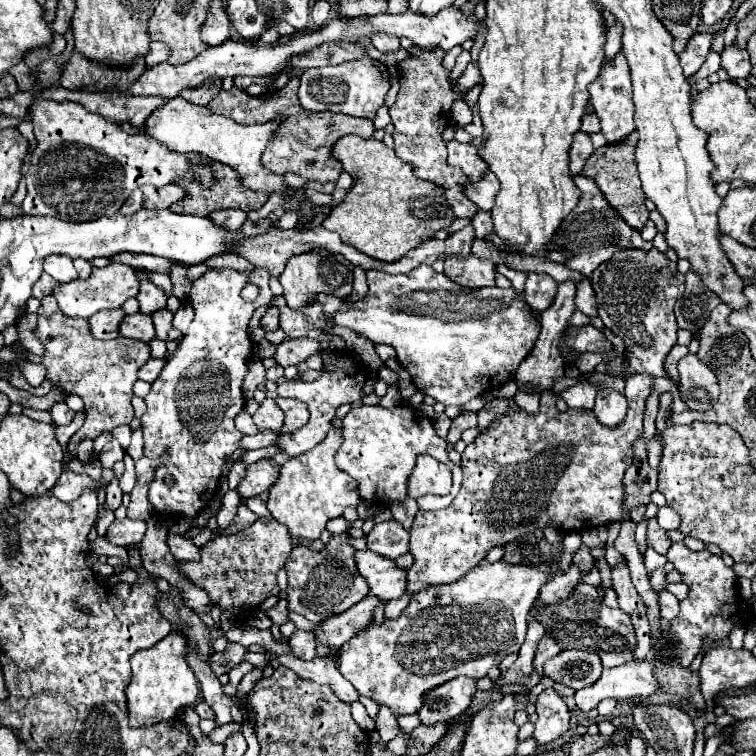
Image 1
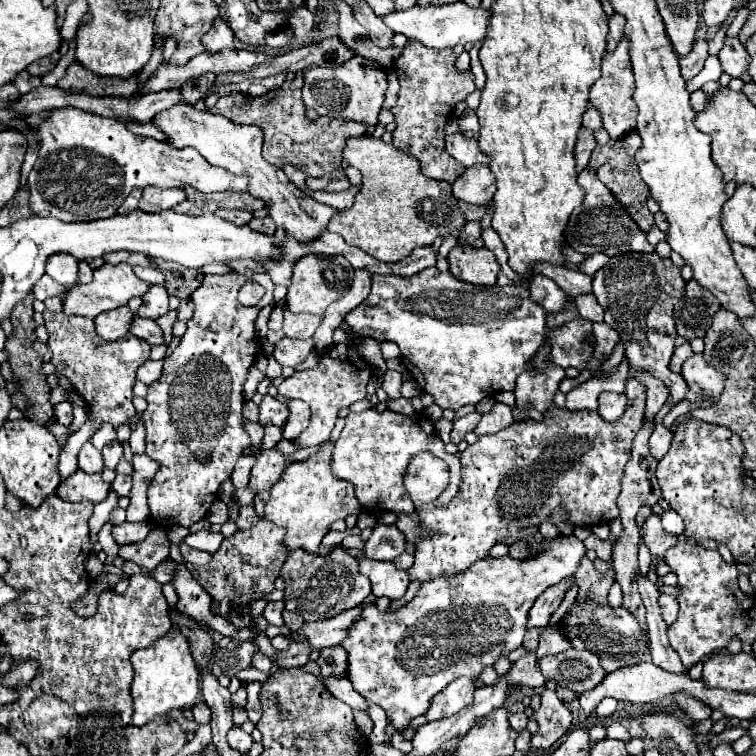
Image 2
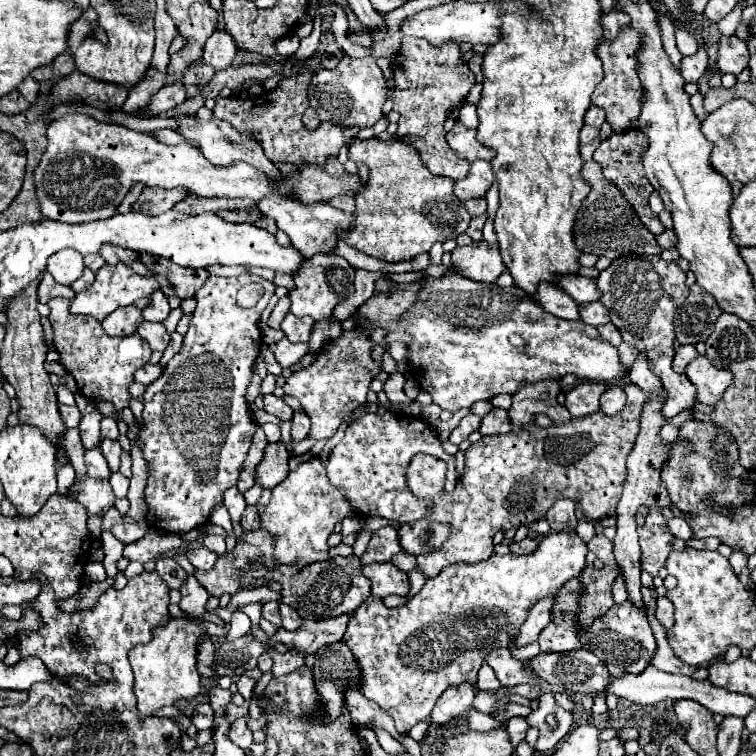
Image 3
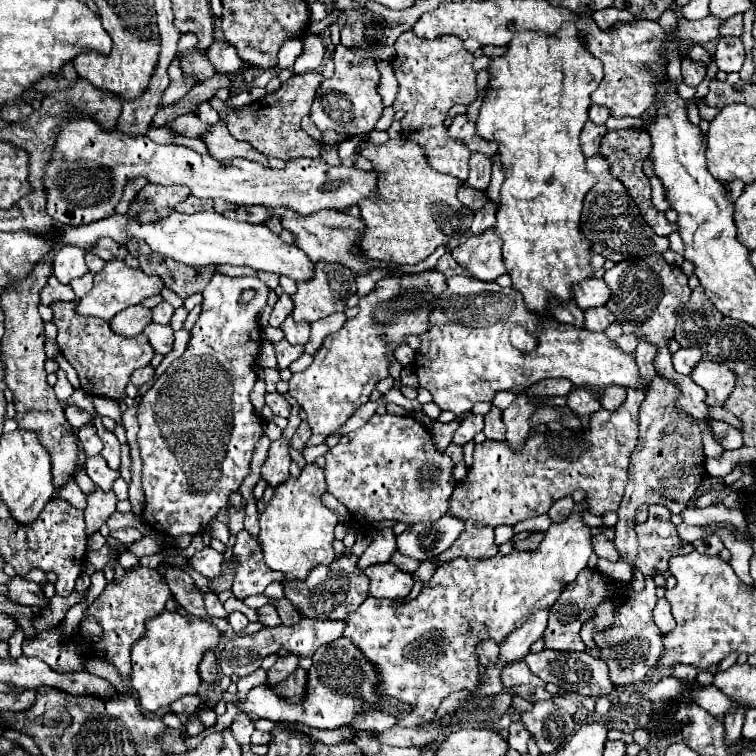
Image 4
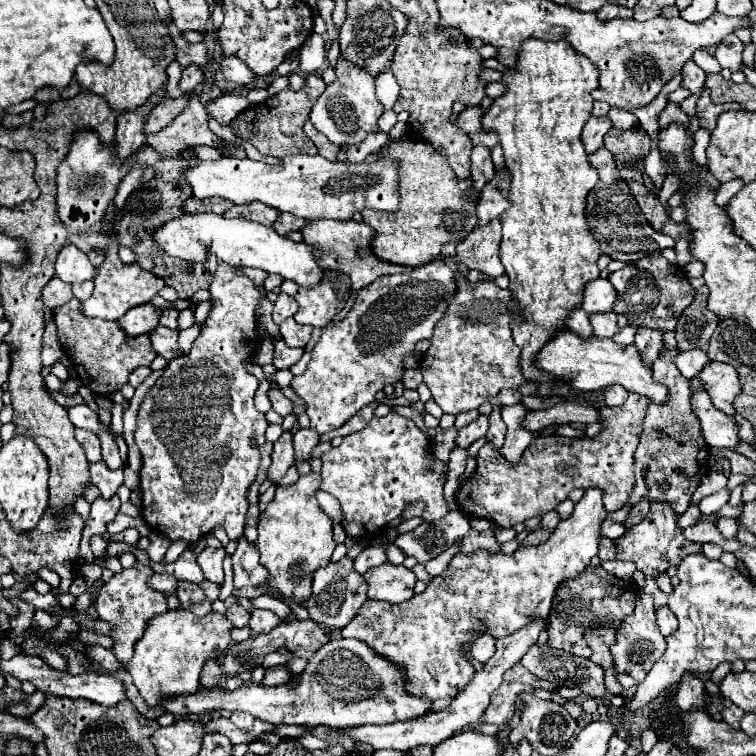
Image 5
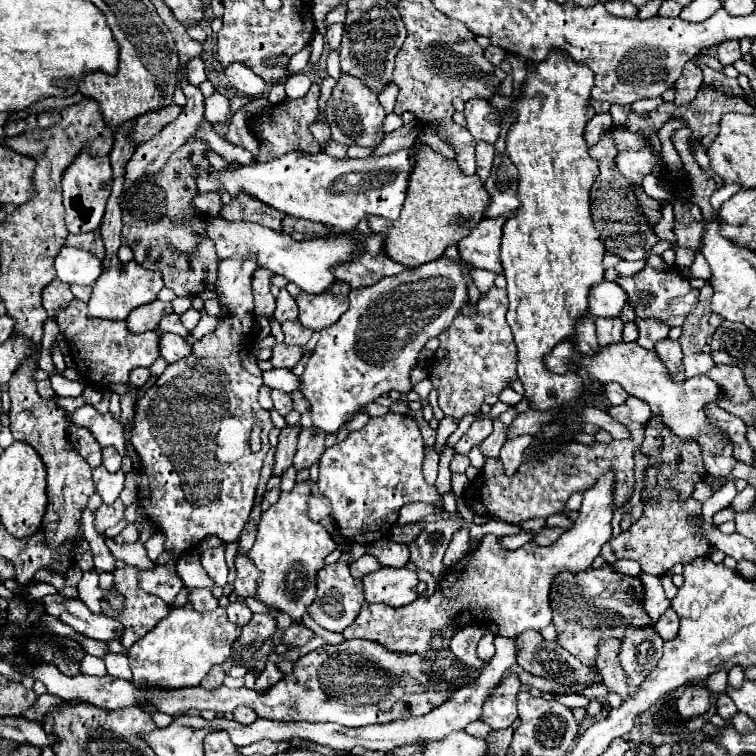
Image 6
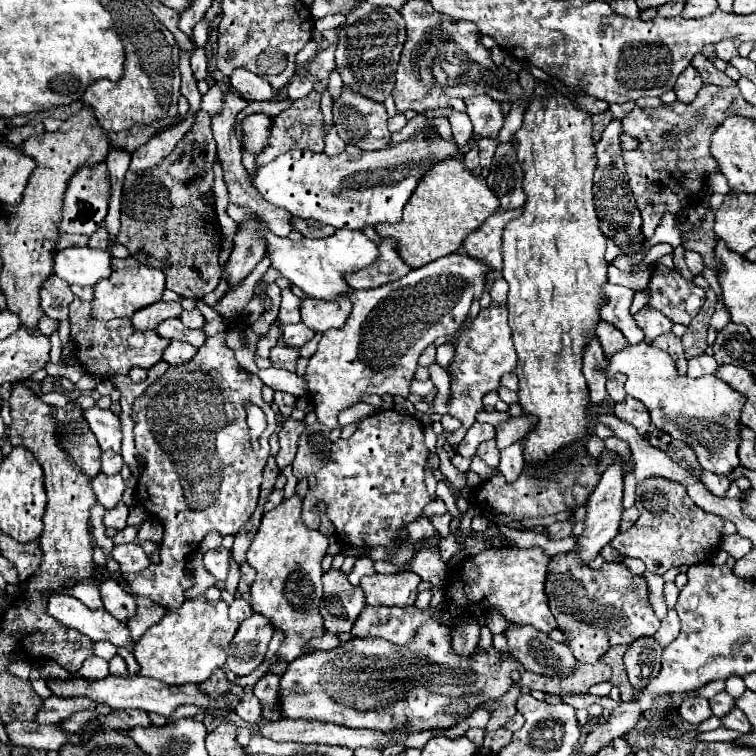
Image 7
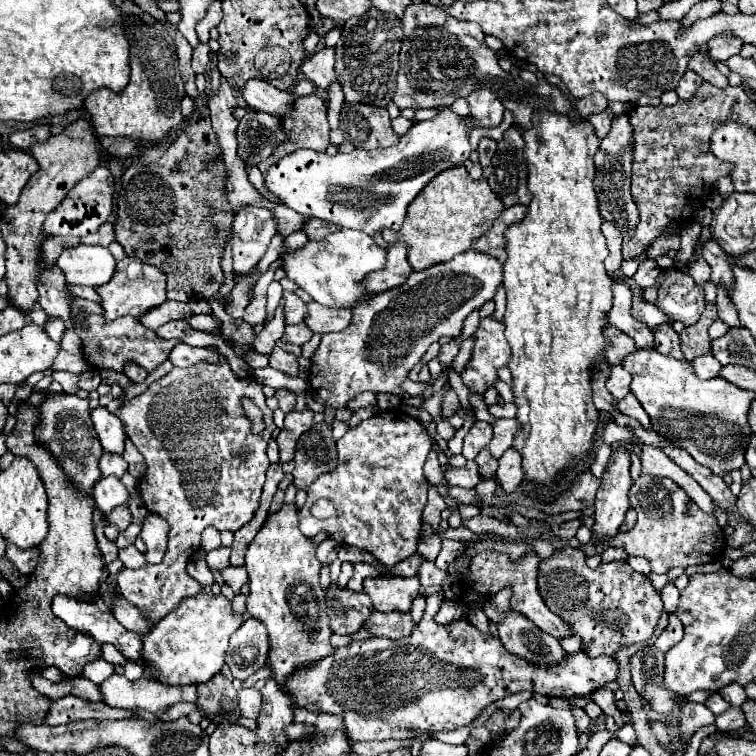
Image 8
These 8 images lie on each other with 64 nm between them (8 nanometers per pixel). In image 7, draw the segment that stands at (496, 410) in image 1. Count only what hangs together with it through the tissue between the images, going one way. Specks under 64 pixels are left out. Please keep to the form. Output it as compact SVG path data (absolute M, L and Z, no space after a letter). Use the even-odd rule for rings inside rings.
M496 438L486 440L484 444L480 444L480 446L478 446L478 456L480 456L488 466L496 468L496 466L498 466L498 460L500 460L500 450L498 450L498 446L496 446Z

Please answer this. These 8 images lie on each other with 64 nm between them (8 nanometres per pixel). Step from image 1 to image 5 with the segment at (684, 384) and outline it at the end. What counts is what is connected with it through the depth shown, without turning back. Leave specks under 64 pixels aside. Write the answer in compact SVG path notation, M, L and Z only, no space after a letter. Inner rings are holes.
M710 362L704 366L704 370L696 378L704 384L712 404L718 410L722 410L724 414L734 414L732 400L740 392L740 382L732 366L722 362Z

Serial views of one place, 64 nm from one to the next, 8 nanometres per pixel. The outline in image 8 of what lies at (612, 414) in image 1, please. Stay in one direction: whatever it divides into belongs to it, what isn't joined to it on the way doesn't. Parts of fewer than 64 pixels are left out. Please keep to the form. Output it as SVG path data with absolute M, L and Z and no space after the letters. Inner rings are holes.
M612 366L612 374L610 374L608 382L606 382L608 392L610 392L616 400L622 400L622 398L630 392L628 386L630 386L630 376L628 376L628 372L624 372L624 368L620 368L620 366Z

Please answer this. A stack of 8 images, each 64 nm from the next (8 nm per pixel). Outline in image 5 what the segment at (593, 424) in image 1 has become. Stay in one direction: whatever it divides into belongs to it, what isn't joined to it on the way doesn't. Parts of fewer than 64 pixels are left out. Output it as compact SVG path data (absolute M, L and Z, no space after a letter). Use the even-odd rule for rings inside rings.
M630 394L618 408L600 408L602 432L594 438L538 434L516 464L510 464L500 450L494 450L494 446L486 442L476 456L476 472L468 482L462 482L456 492L458 510L498 526L514 526L554 510L574 488L600 488L604 496L602 504L608 512L624 508L628 488L632 488L634 480L632 456L640 440L640 420L644 418L646 406L648 400L644 396ZM470 530L462 542L460 542L460 554L470 554L470 552L476 552L476 550L488 550L488 552L498 552L498 542L496 538L492 536L490 530L486 532L476 532L476 530Z

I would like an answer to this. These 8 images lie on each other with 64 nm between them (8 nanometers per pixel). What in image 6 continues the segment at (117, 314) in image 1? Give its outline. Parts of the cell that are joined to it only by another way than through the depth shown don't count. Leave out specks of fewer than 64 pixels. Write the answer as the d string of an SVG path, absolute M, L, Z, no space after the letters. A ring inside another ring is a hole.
M154 300L152 304L144 304L144 306L136 308L134 312L130 312L128 318L126 318L126 326L134 334L152 332L152 330L156 330L156 326L162 320L162 316L166 312L170 312L170 310L172 310L172 304L170 302Z

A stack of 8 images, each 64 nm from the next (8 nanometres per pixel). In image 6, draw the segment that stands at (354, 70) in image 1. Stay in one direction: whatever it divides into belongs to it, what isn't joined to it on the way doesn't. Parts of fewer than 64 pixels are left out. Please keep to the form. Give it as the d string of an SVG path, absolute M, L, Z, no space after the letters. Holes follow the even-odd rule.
M340 74L330 98L326 100L326 108L318 112L318 122L326 122L330 126L330 138L336 144L344 146L378 146L382 142L382 120L386 112L378 102L376 94L356 76Z

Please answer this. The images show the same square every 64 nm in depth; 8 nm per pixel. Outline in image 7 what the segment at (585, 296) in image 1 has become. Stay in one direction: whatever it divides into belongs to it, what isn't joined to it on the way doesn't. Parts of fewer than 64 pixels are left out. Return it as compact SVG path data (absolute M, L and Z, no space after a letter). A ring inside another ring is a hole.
M604 320L598 322L598 326L596 326L596 336L598 336L598 340L600 340L606 356L610 356L612 352L618 352L620 348L628 346L628 342L626 342L626 338L622 336L622 332L620 332L614 324L604 322Z

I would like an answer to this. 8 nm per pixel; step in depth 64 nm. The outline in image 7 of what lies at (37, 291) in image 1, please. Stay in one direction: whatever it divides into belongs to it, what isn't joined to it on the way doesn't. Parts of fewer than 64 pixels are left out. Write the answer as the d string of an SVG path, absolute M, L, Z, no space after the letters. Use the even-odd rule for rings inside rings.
M52 276L52 280L48 280L44 284L44 288L40 290L40 296L42 296L42 308L46 312L46 316L54 318L54 320L60 320L60 328L58 328L58 334L60 334L60 342L64 346L64 354L72 354L72 350L68 348L68 340L70 340L70 330L68 330L68 306L70 302L74 300L74 294L68 286L68 282L60 280L58 276Z

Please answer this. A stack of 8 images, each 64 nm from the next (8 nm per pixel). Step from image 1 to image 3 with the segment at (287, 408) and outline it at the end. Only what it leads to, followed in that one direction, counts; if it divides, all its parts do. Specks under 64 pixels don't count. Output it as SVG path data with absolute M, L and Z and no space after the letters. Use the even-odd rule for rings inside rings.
M296 410L290 422L292 422L292 434L290 434L292 440L294 440L294 442L304 440L306 434L308 434L308 428L310 428L310 420L308 420L306 412L304 412L304 410Z

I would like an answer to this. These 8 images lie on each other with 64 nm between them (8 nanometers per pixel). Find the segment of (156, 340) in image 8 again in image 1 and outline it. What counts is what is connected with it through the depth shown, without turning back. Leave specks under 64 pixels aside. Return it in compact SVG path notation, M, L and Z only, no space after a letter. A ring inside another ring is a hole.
M44 296L40 300L40 308L38 308L38 324L34 328L34 336L44 344L44 354L42 354L42 366L46 368L46 380L52 384L52 390L60 390L62 394L76 394L84 400L84 426L70 438L68 444L68 452L70 456L74 456L76 450L76 440L80 440L80 436L88 436L88 438L98 438L102 432L112 432L116 426L122 424L130 424L130 420L134 418L134 408L130 404L132 400L132 386L138 380L138 370L142 364L148 362L150 358L150 348L146 342L140 340L128 340L128 338L114 338L114 340L96 340L90 334L88 328L88 320L84 318L66 318L54 296Z

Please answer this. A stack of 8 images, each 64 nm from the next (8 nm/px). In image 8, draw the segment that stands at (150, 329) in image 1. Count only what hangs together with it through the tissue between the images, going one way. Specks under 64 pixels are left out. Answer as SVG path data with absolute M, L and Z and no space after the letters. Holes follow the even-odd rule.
M176 344L170 354L168 354L168 360L174 364L174 366L180 366L180 368L186 368L186 366L192 366L200 360L212 360L216 362L218 360L218 354L212 352L210 348L192 348L188 344Z

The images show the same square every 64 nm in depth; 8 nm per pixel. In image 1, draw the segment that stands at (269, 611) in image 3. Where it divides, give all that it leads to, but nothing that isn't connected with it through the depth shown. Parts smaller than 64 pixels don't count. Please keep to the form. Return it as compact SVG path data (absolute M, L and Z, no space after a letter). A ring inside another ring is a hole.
M280 598L278 604L268 612L268 616L270 616L270 620L272 620L274 624L278 624L278 626L286 624L286 622L288 622L288 598Z

